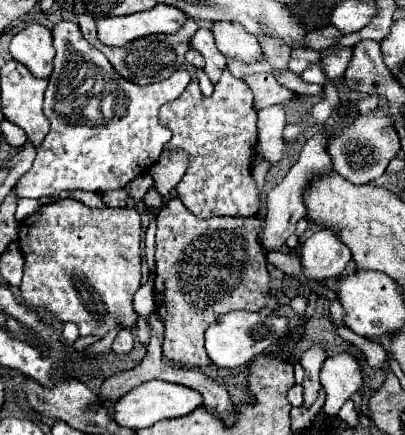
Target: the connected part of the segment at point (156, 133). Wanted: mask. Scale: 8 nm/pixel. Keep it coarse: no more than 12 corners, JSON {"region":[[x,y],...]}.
{"region":[[53,28],[51,130],[23,198],[119,190],[157,162],[181,70],[133,84]]}

